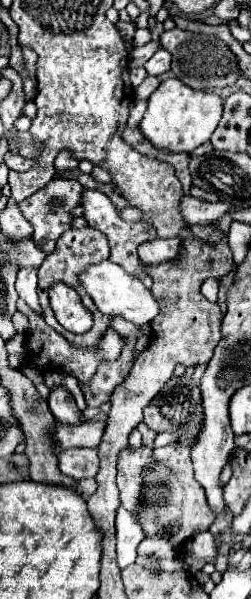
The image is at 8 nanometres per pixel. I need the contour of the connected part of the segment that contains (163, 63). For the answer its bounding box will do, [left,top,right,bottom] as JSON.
[144,48,172,76]

